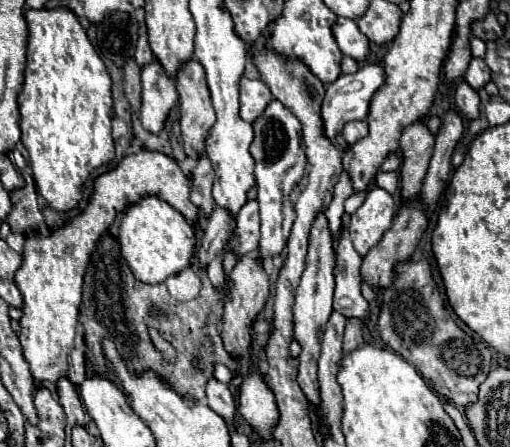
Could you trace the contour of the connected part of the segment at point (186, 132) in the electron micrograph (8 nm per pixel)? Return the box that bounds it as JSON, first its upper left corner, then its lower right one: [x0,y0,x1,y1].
[176,60,214,158]

